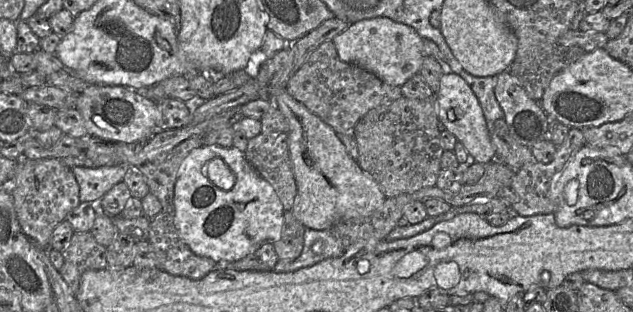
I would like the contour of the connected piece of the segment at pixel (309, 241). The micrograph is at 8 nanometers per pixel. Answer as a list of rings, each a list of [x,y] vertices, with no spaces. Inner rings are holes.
[[[306,228],[301,254],[294,260],[279,259],[273,270],[277,273],[293,272],[327,258],[339,257],[344,251],[342,243],[331,230]]]

